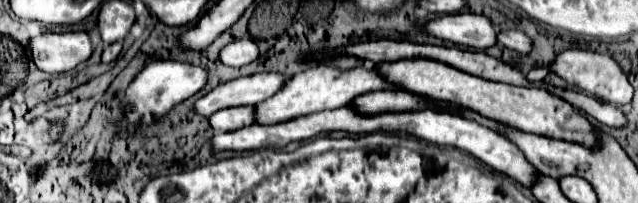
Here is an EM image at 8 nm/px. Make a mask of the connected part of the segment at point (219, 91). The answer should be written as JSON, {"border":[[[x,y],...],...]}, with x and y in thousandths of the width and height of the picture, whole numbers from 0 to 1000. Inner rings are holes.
{"border":[[[406,360],[393,379],[378,379],[365,389],[359,409],[340,419],[334,448],[324,468],[312,478],[303,507],[306,557],[328,576],[331,557],[356,527],[375,527],[375,517],[403,517],[406,498],[415,498],[444,419],[450,379],[437,360]]]}

